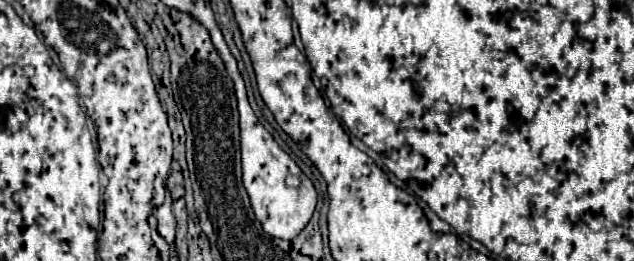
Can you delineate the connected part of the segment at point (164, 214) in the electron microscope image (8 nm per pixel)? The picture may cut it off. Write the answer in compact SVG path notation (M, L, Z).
M164 199L164 203L158 207L156 219L158 219L158 233L170 245L174 245L174 227L176 227L176 221L174 221L174 213L172 213L172 203L170 201Z

